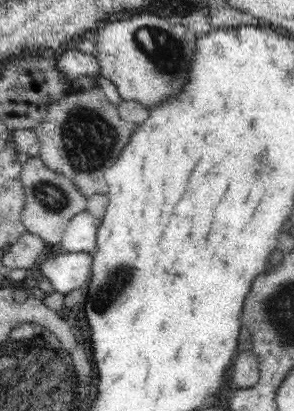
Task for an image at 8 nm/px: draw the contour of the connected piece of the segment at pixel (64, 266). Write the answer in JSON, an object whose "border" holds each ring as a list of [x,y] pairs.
{"border":[[[61,253],[40,263],[40,273],[54,292],[66,295],[82,287],[91,273],[92,258],[86,253]]]}

